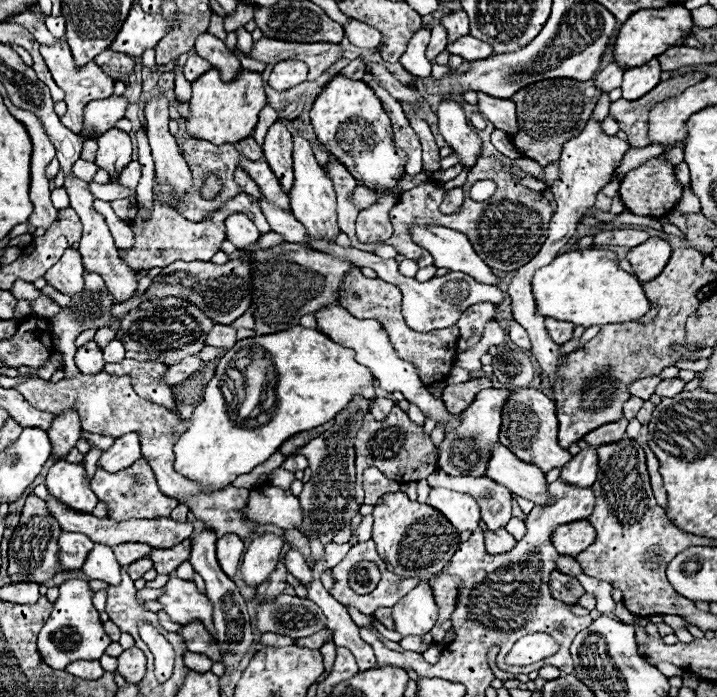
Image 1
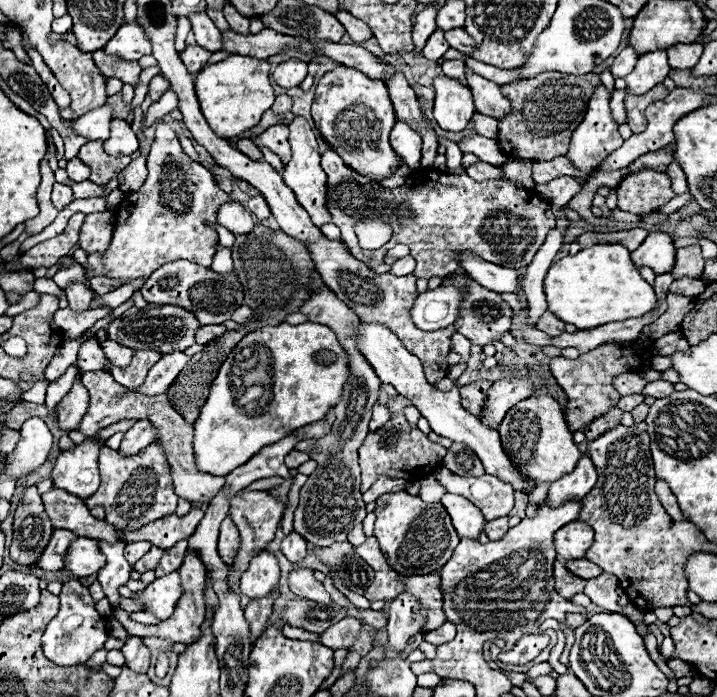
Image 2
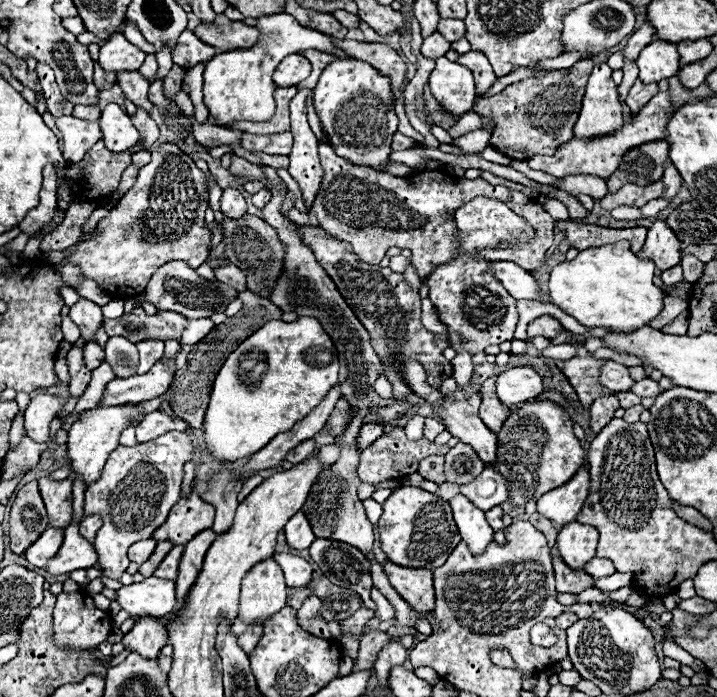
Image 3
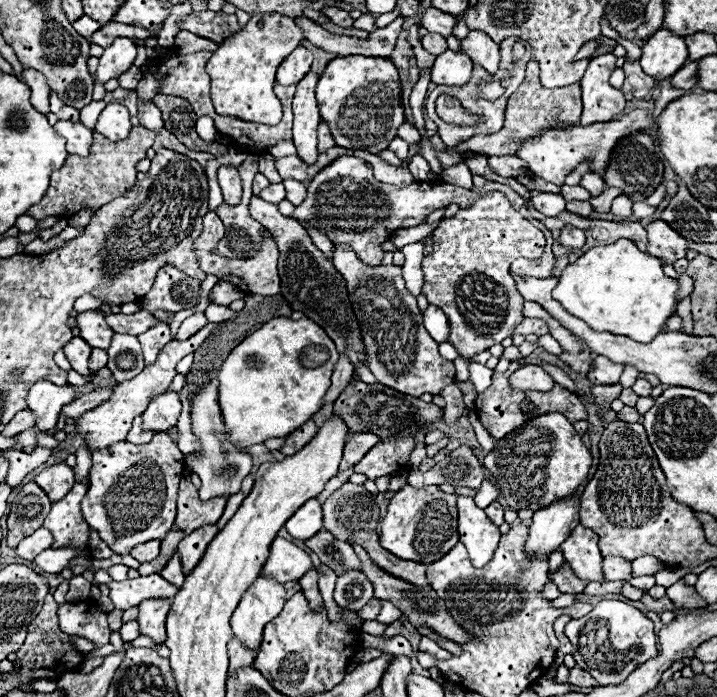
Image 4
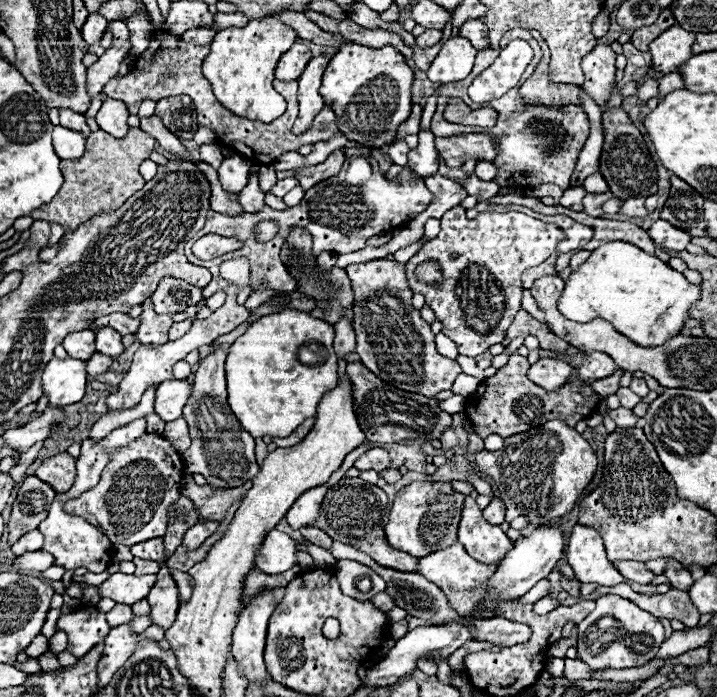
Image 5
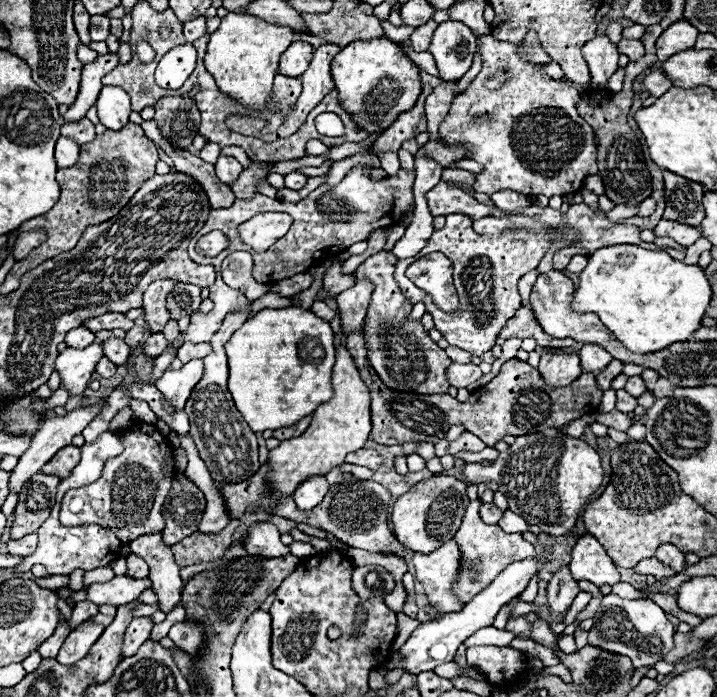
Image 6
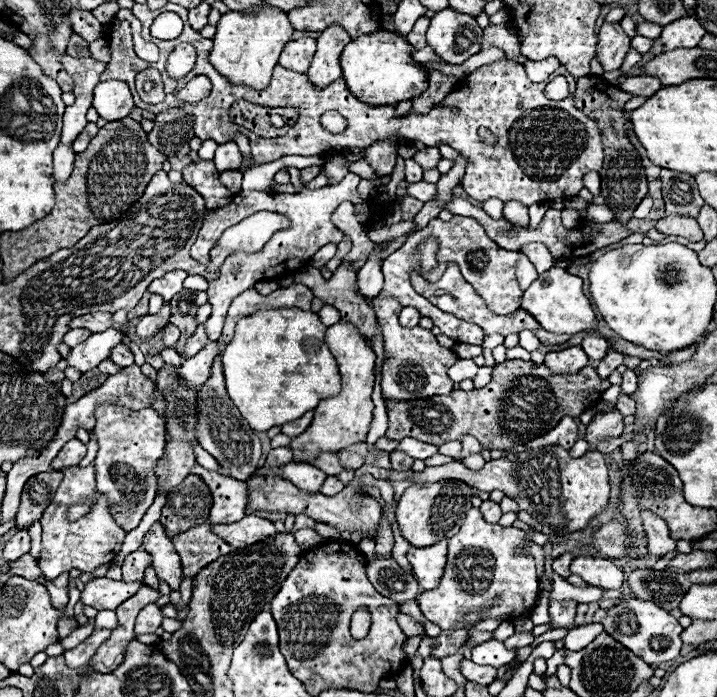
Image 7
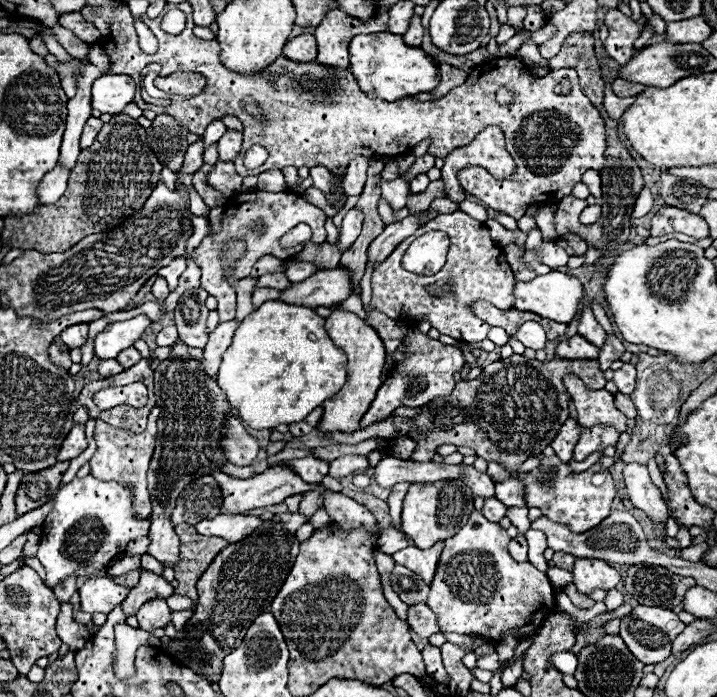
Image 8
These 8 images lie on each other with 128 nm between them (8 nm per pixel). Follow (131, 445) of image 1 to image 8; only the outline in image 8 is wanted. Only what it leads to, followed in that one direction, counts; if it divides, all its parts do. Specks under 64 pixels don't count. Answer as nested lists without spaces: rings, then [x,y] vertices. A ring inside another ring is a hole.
[[[234,318],[234,320],[228,320],[228,322],[220,322],[214,328],[214,332],[210,334],[210,340],[204,348],[204,358],[200,360],[206,374],[216,376],[218,366],[222,362],[222,354],[228,350],[230,342],[232,342],[232,334],[236,332],[238,326],[240,326],[240,322]]]

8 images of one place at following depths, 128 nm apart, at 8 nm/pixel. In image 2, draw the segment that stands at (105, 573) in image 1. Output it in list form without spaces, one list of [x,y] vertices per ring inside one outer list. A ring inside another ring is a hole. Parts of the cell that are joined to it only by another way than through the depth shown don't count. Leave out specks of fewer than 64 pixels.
[[[78,536],[76,542],[70,544],[66,558],[64,558],[64,570],[72,572],[74,576],[92,576],[104,566],[104,554],[100,554],[100,548],[92,538]]]

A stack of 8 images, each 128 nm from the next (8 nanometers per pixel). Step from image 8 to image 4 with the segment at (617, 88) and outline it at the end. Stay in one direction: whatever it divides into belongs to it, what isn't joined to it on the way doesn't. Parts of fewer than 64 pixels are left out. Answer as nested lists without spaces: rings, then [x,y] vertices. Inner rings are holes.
[[[686,62],[682,70],[678,70],[672,76],[672,86],[682,88],[682,90],[692,90],[696,86],[696,62]]]

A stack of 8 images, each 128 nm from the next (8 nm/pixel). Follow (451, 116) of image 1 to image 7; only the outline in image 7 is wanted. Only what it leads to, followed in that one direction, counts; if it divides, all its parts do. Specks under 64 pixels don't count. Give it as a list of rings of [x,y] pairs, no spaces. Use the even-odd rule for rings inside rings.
[[[448,6],[430,18],[426,40],[444,62],[462,64],[472,54],[480,52],[482,28],[478,26],[476,16],[456,12]]]

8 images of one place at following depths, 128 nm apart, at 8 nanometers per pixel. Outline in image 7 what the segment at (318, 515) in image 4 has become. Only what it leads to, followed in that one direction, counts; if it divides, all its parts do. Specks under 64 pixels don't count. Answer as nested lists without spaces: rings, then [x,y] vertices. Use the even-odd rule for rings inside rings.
[[[288,462],[272,470],[278,472],[282,478],[288,478],[300,490],[308,490],[308,492],[320,492],[322,482],[326,480],[326,474],[320,468],[306,462]]]

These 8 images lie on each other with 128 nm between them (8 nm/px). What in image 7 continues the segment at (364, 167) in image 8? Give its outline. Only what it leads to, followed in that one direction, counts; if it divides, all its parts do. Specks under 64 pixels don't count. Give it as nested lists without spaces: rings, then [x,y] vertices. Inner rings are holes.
[[[354,172],[346,174],[346,178],[336,184],[336,186],[324,186],[318,190],[308,190],[304,188],[300,194],[286,194],[286,193],[270,193],[262,192],[262,190],[254,190],[254,192],[238,192],[232,202],[224,208],[216,208],[210,210],[208,218],[204,220],[200,234],[196,238],[196,242],[192,244],[190,249],[190,256],[200,262],[200,264],[208,264],[210,256],[208,252],[214,248],[214,244],[218,242],[218,238],[222,236],[222,232],[234,224],[238,224],[240,220],[244,220],[246,216],[252,216],[256,212],[276,212],[276,214],[284,214],[290,218],[290,226],[286,230],[278,230],[270,242],[264,246],[264,250],[260,252],[234,252],[226,258],[226,262],[220,268],[220,276],[216,280],[212,280],[208,284],[208,302],[212,304],[212,314],[206,320],[206,332],[210,336],[210,340],[220,338],[226,314],[228,314],[228,306],[232,302],[232,298],[236,298],[236,294],[242,294],[248,286],[256,284],[258,280],[280,280],[284,278],[284,274],[290,274],[302,266],[306,266],[310,260],[310,256],[314,256],[324,244],[328,242],[340,242],[342,240],[342,232],[330,222],[330,214],[338,208],[340,202],[350,200],[352,204],[362,202],[362,198],[356,192],[356,186],[362,178]],[[234,266],[240,266],[240,272],[234,274]]]

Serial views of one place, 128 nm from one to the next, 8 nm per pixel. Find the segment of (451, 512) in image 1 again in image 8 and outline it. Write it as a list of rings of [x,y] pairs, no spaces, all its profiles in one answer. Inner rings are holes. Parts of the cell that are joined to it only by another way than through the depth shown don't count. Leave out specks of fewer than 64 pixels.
[[[472,512],[466,526],[444,542],[444,550],[430,584],[430,596],[426,606],[436,614],[442,632],[456,632],[466,636],[478,636],[492,642],[502,642],[508,636],[524,640],[536,634],[542,624],[556,612],[556,594],[544,572],[534,568],[530,562],[516,562],[508,554],[510,536],[496,522],[488,522],[482,512]]]

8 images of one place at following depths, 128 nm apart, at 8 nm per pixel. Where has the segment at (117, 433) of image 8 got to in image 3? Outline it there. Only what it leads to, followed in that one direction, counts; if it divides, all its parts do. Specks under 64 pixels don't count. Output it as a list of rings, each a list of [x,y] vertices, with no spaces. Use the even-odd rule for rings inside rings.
[[[170,430],[162,434],[156,440],[144,442],[140,446],[118,446],[106,460],[100,478],[92,482],[86,490],[86,502],[84,502],[84,516],[98,514],[102,518],[102,528],[96,534],[96,552],[100,558],[100,564],[104,568],[104,576],[120,578],[122,572],[128,568],[128,548],[138,542],[152,538],[154,530],[160,528],[166,522],[166,516],[170,508],[180,500],[180,484],[182,484],[182,466],[190,460],[192,446],[184,432]]]

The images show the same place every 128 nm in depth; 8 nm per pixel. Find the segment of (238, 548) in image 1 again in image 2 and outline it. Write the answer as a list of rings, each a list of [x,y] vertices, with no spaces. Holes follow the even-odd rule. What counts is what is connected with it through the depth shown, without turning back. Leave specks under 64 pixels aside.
[[[226,516],[220,526],[220,538],[218,538],[218,552],[224,558],[224,562],[232,562],[232,554],[236,554],[238,542],[240,542],[238,530],[236,530],[232,518]]]

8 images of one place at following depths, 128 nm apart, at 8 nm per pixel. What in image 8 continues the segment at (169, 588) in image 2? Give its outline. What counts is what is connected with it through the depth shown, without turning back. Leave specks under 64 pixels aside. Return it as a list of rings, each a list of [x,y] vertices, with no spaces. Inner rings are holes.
[[[108,576],[90,578],[78,590],[82,610],[88,612],[88,614],[96,614],[96,612],[110,614],[128,596],[128,590],[130,588],[118,586]]]

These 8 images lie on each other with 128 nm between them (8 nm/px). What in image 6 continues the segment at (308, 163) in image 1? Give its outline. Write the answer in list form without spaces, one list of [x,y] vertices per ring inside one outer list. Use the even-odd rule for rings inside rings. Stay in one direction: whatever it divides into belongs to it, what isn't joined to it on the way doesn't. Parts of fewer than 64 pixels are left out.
[[[330,42],[322,44],[314,50],[314,58],[312,58],[308,70],[300,76],[304,90],[302,90],[300,98],[296,100],[294,108],[288,112],[282,126],[278,128],[278,134],[276,134],[278,138],[286,138],[292,132],[296,132],[304,124],[304,118],[308,116],[312,106],[316,106],[320,102],[320,98],[324,98],[324,94],[328,94],[328,90],[334,90],[330,62],[340,50],[342,50],[342,46],[330,44]]]

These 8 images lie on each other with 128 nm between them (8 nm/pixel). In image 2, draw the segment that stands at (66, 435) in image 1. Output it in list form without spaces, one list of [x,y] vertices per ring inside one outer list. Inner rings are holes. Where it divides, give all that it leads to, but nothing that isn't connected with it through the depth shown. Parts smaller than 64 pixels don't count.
[[[82,374],[76,376],[70,392],[62,398],[62,402],[56,406],[56,418],[58,418],[58,426],[66,432],[76,430],[76,426],[80,424],[80,418],[84,416],[84,410],[88,408],[88,390],[82,384]]]

